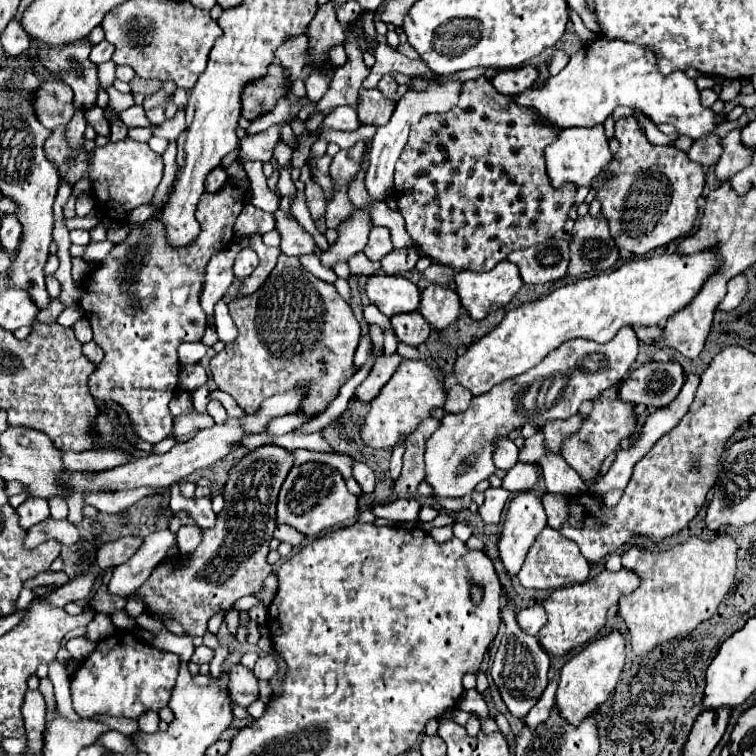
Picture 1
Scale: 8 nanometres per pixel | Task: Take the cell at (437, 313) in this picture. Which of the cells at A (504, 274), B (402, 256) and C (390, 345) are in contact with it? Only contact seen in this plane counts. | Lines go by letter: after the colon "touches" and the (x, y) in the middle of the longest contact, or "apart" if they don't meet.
A: touches (458, 297)
B: apart
C: apart

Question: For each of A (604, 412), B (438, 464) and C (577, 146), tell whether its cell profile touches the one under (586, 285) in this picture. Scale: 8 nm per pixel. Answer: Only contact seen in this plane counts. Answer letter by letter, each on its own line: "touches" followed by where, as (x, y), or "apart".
A: apart
B: touches (550, 353)
C: apart

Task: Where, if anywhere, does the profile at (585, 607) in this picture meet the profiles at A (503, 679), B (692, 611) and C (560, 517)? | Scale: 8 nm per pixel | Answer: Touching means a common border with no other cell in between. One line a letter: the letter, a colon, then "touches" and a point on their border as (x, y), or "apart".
A: touches (542, 647)
B: touches (635, 588)
C: apart

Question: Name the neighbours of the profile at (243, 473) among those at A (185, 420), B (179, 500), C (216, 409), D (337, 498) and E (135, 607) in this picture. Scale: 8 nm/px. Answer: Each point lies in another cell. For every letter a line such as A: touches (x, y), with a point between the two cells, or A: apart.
A: apart
B: touches (214, 523)
C: apart
D: touches (278, 494)
E: touches (142, 600)

